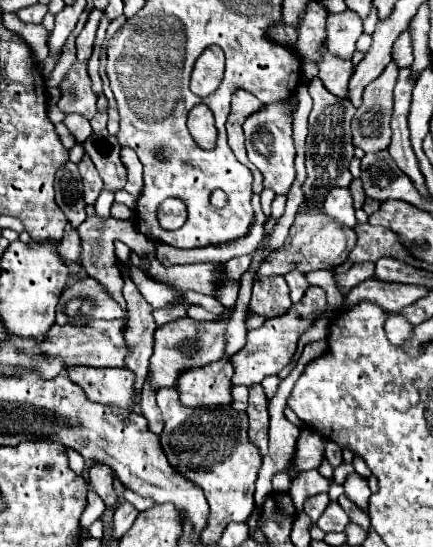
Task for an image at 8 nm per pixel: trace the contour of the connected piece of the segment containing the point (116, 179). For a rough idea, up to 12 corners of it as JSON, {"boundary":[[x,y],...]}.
{"boundary":[[107,131],[91,133],[83,149],[95,163],[104,189],[127,183],[121,147]]}

